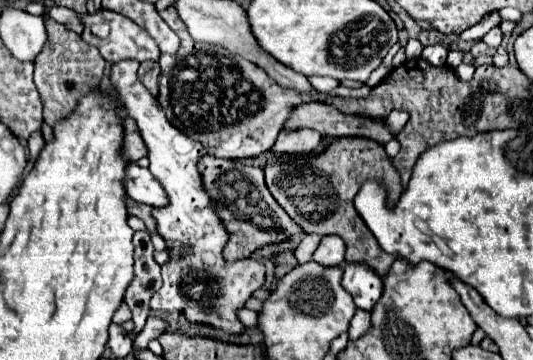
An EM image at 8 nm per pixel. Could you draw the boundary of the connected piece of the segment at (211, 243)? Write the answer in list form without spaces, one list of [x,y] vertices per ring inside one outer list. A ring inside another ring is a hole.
[[[118,62],[112,68],[112,86],[122,100],[126,114],[136,120],[140,134],[148,146],[150,172],[164,186],[170,198],[170,206],[164,210],[153,210],[156,218],[156,230],[165,240],[168,249],[168,262],[162,264],[162,288],[152,296],[150,310],[154,314],[172,314],[180,312],[192,324],[208,324],[230,334],[242,334],[244,324],[238,320],[238,310],[244,308],[246,300],[264,284],[266,268],[264,264],[244,258],[228,262],[222,256],[224,246],[230,240],[230,234],[216,214],[208,192],[204,190],[204,180],[198,170],[198,162],[206,156],[206,148],[186,138],[178,128],[174,128],[158,100],[142,86],[136,76],[138,62]],[[184,247],[191,247],[192,252],[184,252]]]

